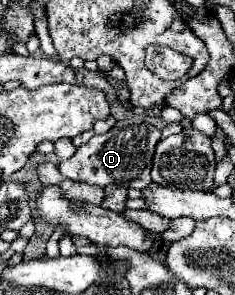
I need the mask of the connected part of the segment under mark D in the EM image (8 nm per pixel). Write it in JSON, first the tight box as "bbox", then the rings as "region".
{"bbox":[59,116,161,188],"region":[[[131,116],[115,122],[115,126],[101,136],[93,136],[87,144],[77,148],[77,152],[69,160],[61,160],[59,172],[65,178],[81,180],[97,186],[117,184],[125,188],[145,188],[151,180],[153,166],[153,150],[161,140],[161,130],[153,126],[153,122],[145,116]]]}

